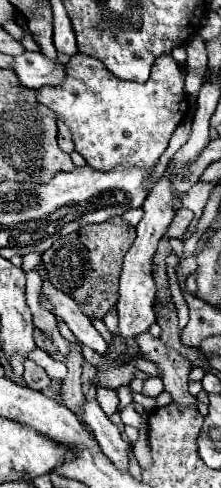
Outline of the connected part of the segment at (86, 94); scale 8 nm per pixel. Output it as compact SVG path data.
M76 53L66 65L66 81L58 87L38 89L36 97L70 127L76 151L88 165L104 171L114 167L152 169L188 111L184 69L172 55L154 61L146 83L134 83L114 77L98 59Z

